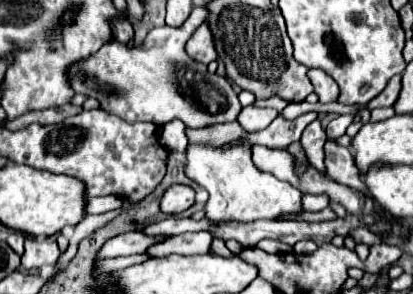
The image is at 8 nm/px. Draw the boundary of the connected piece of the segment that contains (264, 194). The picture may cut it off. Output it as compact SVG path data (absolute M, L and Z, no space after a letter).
M207 143L187 145L185 175L199 187L209 191L209 201L205 205L207 217L211 221L255 221L255 219L275 219L281 213L301 211L303 193L287 181L279 181L273 173L259 171L251 161L249 145L235 147L213 147Z

